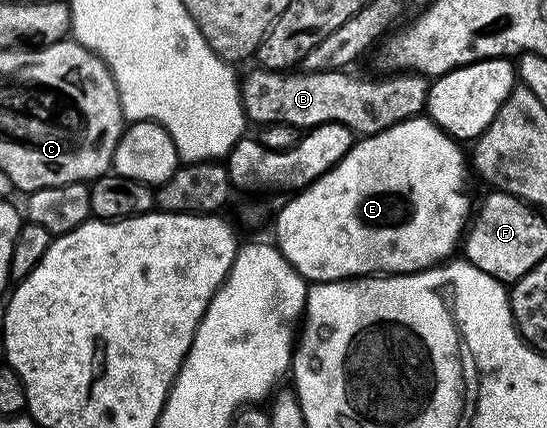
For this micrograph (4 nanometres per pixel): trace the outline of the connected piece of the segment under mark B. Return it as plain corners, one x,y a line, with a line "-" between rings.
256,67
253,73
245,77
243,74
240,85
245,118
249,122
257,121
260,127
290,125
304,131
336,122
357,134
369,135
421,116
426,110
430,81
423,73
396,71
388,75
392,77
380,77
377,81
351,77
348,73
277,71

